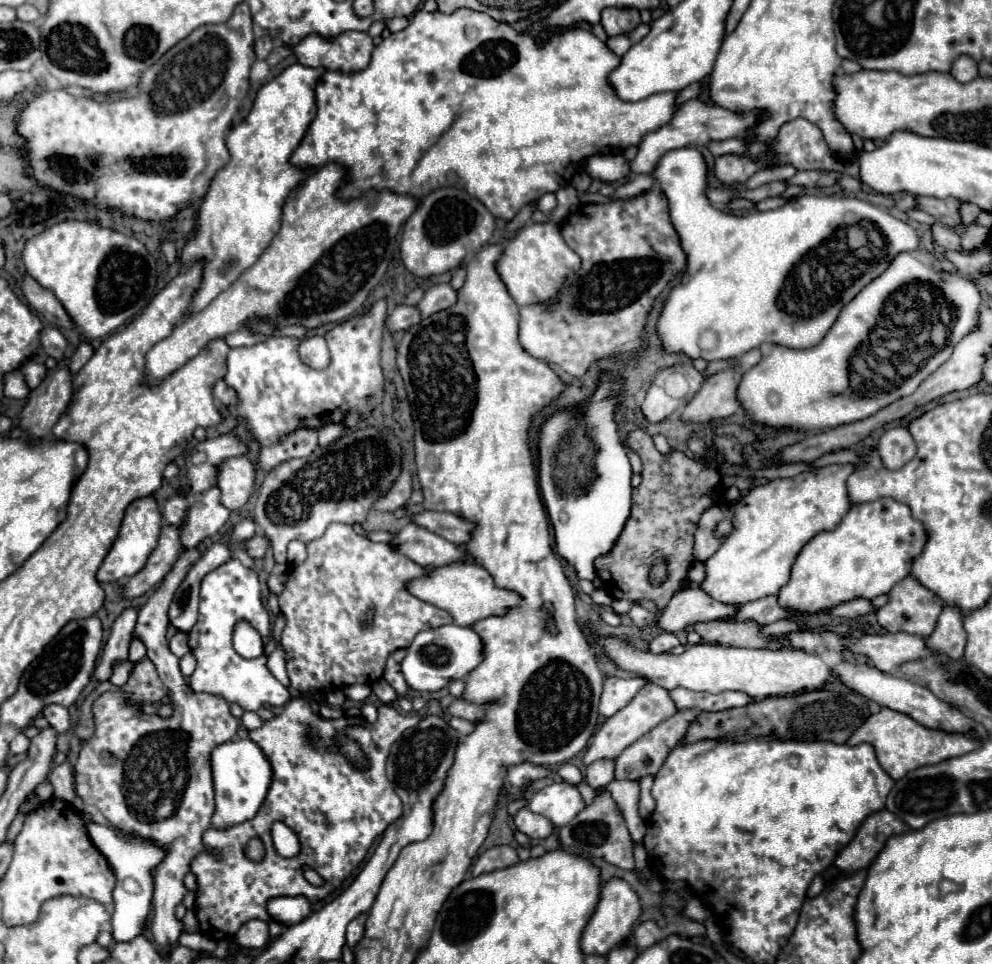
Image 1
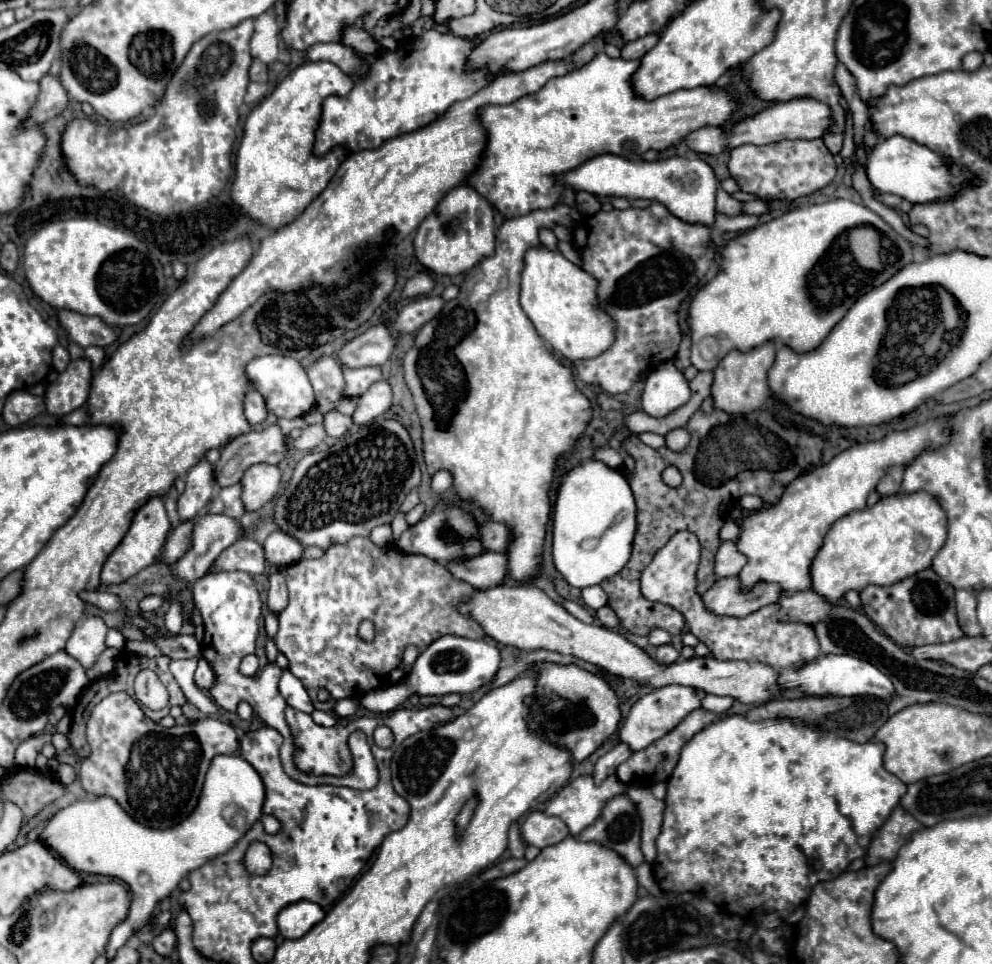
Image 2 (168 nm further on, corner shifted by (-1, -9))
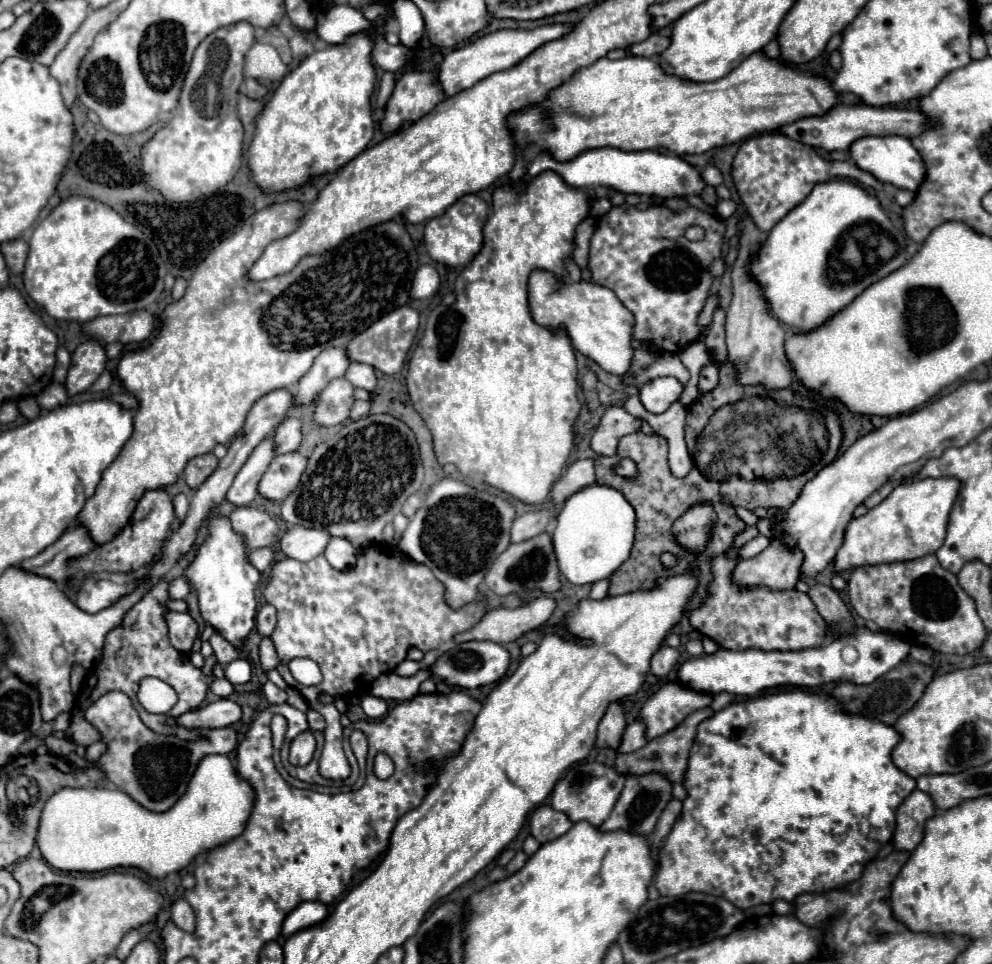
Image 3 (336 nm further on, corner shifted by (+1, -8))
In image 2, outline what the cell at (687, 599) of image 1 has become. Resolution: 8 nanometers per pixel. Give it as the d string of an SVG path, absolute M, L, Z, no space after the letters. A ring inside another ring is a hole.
M736 577L718 579L704 595L702 601L710 613L718 617L748 617L750 613L774 603L780 597L778 585L756 585L750 593L742 593Z

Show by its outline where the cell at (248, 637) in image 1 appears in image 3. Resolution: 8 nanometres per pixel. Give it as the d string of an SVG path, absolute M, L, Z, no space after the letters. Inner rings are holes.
M234 660L230 664L224 666L224 678L230 682L230 684L246 684L252 676L252 668L248 664L248 660Z

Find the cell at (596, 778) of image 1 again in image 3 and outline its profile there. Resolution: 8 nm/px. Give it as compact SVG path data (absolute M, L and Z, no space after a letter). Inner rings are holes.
M634 720L626 732L624 732L624 738L622 738L622 744L618 748L618 752L634 752L634 750L640 750L644 744L646 744L646 736L644 736L644 724L642 720Z

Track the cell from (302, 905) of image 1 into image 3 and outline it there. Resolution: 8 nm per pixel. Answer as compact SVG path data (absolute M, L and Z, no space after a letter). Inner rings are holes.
M304 902L288 914L282 926L282 934L288 938L294 932L310 928L312 924L320 924L320 920L326 918L328 918L328 908L322 902Z

